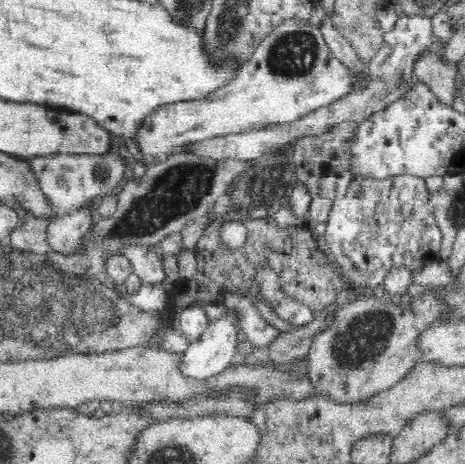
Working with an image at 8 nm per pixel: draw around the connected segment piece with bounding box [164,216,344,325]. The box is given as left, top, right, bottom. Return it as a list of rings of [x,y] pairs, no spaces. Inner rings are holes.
[[[250,216],[240,217],[240,221],[244,223],[246,227],[244,246],[237,251],[230,251],[224,246],[222,241],[222,226],[228,222],[228,217],[214,218],[210,220],[208,226],[199,237],[195,245],[195,256],[199,267],[199,274],[194,279],[183,280],[178,286],[174,286],[172,292],[168,294],[168,302],[164,318],[167,323],[176,323],[180,319],[180,313],[184,304],[191,302],[202,302],[202,306],[215,306],[220,304],[222,300],[222,294],[224,292],[230,292],[230,294],[238,294],[238,296],[244,296],[252,303],[264,302],[265,306],[268,306],[268,302],[260,296],[258,292],[258,282],[254,280],[256,276],[256,268],[264,268],[264,266],[272,267],[279,272],[280,279],[283,282],[282,290],[286,292],[286,296],[294,298],[296,302],[306,304],[313,310],[319,310],[322,308],[329,308],[334,305],[337,298],[340,298],[340,286],[343,280],[343,273],[340,265],[334,260],[326,260],[326,254],[320,250],[316,241],[313,226],[311,224],[311,218],[309,216],[303,216],[306,223],[296,224],[294,218],[273,218],[268,216],[266,218],[252,218]],[[307,277],[324,277],[324,292],[318,292],[311,286],[308,286]]]

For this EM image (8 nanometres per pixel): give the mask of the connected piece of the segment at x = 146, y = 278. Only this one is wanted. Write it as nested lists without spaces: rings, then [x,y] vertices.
[[[128,244],[120,250],[120,255],[131,261],[132,272],[141,279],[143,287],[151,288],[153,284],[163,284],[163,261],[157,248]]]

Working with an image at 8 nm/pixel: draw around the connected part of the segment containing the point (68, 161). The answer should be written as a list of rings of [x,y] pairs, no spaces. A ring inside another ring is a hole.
[[[57,152],[54,154],[32,157],[28,160],[36,173],[36,179],[42,189],[45,200],[56,215],[69,213],[84,207],[100,194],[112,192],[125,179],[124,159],[116,153],[80,154]]]

